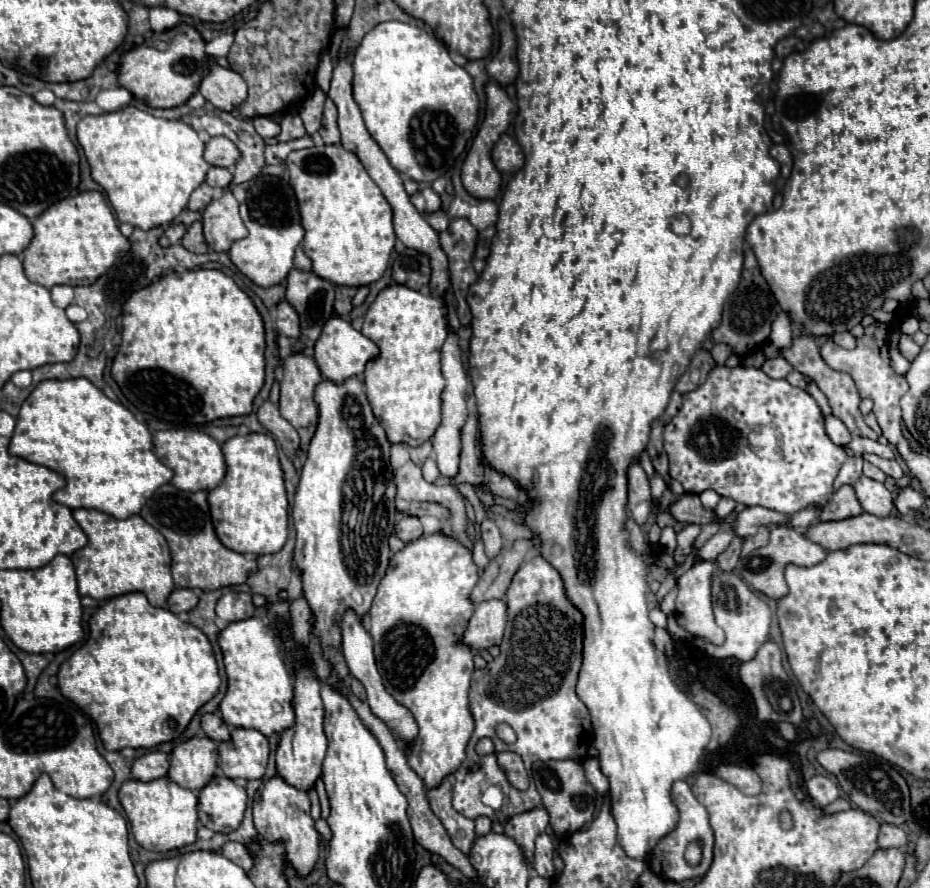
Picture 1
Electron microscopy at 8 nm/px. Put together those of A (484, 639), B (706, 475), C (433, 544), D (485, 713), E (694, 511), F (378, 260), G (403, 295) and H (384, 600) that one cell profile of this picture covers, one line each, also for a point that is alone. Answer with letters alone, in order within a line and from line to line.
A
B
C H
D
E
F
G

